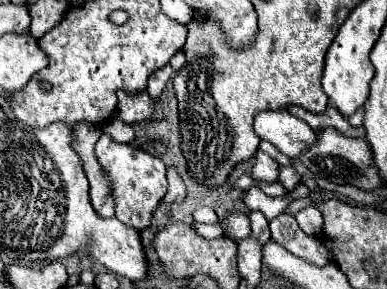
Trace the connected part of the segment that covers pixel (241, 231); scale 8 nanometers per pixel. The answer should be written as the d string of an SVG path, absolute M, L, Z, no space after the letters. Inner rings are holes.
M231 212L227 214L221 222L219 222L223 228L225 228L225 236L233 238L235 242L247 238L251 234L251 228L249 228L249 218L241 212Z

